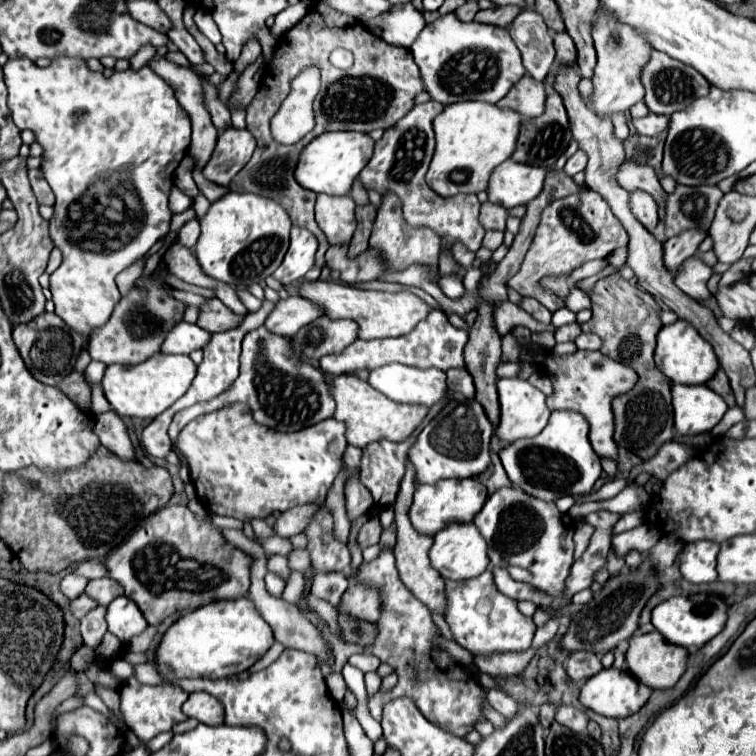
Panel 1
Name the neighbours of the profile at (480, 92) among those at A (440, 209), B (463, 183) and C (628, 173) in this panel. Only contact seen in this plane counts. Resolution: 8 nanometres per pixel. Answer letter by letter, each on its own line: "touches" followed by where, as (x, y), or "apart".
A: touches (438, 101)
B: touches (471, 100)
C: apart

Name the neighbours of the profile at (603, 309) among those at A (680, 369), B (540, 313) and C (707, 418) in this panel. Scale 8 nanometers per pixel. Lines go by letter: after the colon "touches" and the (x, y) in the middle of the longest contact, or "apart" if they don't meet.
A: touches (654, 359)
B: apart
C: touches (672, 408)

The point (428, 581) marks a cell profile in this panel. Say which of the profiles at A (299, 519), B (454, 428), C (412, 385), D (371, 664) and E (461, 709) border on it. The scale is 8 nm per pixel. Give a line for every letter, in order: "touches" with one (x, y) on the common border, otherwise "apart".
A: apart
B: touches (413, 467)
C: apart
D: apart
E: touches (406, 586)

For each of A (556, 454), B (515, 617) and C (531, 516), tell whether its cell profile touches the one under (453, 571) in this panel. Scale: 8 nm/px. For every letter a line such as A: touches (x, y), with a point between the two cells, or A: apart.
A: apart
B: touches (466, 578)
C: touches (486, 541)

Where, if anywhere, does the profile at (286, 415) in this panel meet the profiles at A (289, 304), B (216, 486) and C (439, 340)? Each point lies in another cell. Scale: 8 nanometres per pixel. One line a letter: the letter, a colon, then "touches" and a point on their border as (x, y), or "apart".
A: touches (273, 332)
B: touches (252, 418)
C: touches (319, 369)

